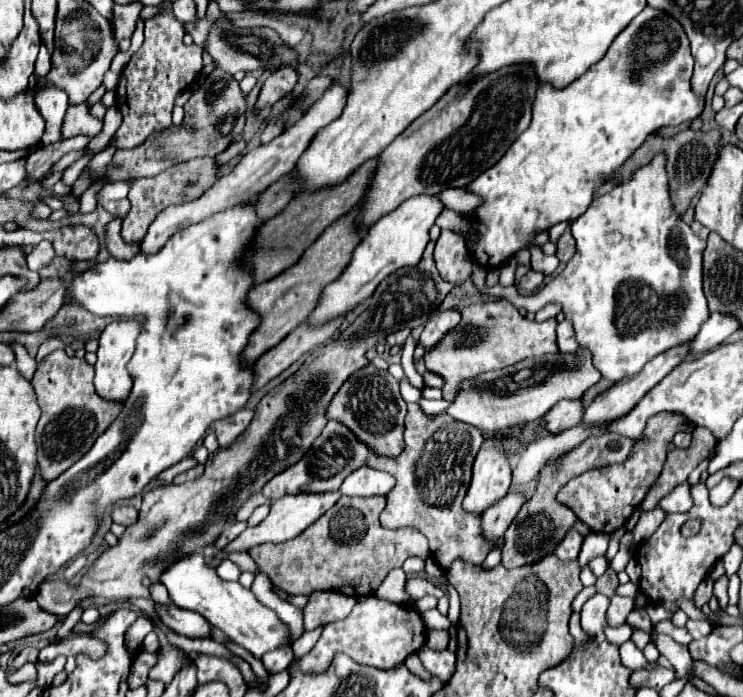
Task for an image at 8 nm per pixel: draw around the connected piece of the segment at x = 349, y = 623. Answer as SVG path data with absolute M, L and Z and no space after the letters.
M368 597L366 601L356 603L346 619L326 625L320 641L308 655L302 657L300 669L306 673L324 671L330 665L336 651L350 655L360 665L390 669L402 663L410 653L416 653L422 645L424 645L424 625L416 607Z

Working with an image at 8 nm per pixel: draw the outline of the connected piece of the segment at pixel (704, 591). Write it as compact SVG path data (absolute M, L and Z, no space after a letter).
M708 577L706 581L702 581L702 585L698 587L698 593L696 593L696 597L694 597L696 607L702 607L704 603L710 601L710 597L712 597L712 585L714 585L714 581L712 581L710 577Z

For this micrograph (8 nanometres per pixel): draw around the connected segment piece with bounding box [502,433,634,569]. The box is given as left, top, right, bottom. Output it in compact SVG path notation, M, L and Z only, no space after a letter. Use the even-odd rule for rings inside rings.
M608 433L602 437L586 439L576 449L568 451L568 455L560 457L560 461L556 465L548 465L544 469L544 473L540 475L540 481L538 481L538 487L536 487L532 499L528 499L522 505L520 513L516 515L516 519L512 521L512 525L508 527L508 531L504 535L506 541L502 547L502 565L506 569L532 565L532 563L540 561L544 555L554 553L556 545L560 545L560 541L566 537L566 533L572 529L574 521L578 519L576 515L570 513L570 509L566 505L556 501L558 489L564 483L568 483L572 477L576 477L588 469L606 467L610 463L622 463L628 457L628 453L632 451L632 445L634 445L634 441L630 437L620 437L620 433Z

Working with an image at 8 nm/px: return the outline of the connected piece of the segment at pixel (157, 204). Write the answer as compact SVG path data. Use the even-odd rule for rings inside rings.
M196 157L192 161L182 161L180 165L172 165L172 169L166 169L164 173L158 173L156 177L132 179L130 191L128 191L132 209L122 221L122 239L126 243L140 243L148 231L148 225L154 221L154 217L160 211L164 211L170 205L182 205L186 201L200 197L218 179L220 179L220 165L216 163L216 157Z

